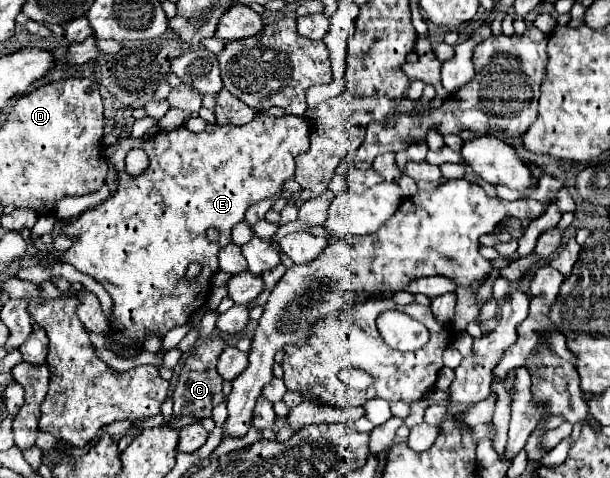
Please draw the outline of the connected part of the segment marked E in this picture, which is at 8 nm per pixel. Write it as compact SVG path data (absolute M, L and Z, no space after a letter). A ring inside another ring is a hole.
M258 114L252 122L242 126L218 126L210 124L204 132L194 134L186 126L178 126L172 132L158 130L148 140L138 138L120 138L116 144L104 150L104 156L114 162L118 170L118 188L96 208L84 210L76 216L68 234L78 234L78 240L64 252L64 260L76 266L80 272L98 280L106 292L114 300L112 320L114 326L122 330L120 342L124 346L132 342L144 342L148 332L160 332L162 336L174 326L186 324L186 320L200 306L206 304L206 296L212 288L212 276L220 270L218 266L218 250L230 244L232 228L244 220L244 212L270 196L282 192L286 180L294 178L294 158L308 150L310 142L310 126L302 116L262 116ZM142 148L148 154L148 168L140 176L130 176L124 168L124 158L128 150ZM216 226L220 238L216 244L206 240L206 230ZM190 262L198 262L202 266L202 274L194 282L182 280Z

